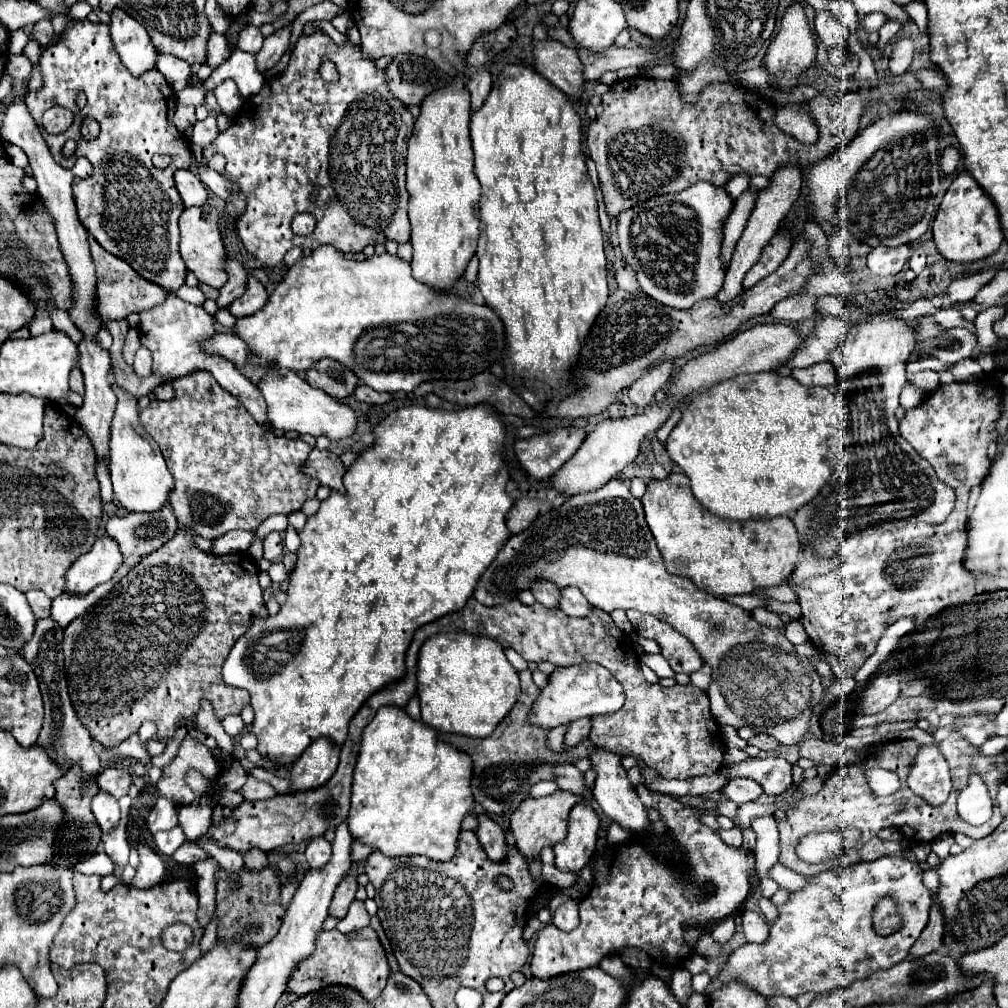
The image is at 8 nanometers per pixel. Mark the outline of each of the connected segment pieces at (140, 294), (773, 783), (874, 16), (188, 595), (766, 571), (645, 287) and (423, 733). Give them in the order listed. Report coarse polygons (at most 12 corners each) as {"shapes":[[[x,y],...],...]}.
{"shapes":[[[89,246],[103,320],[153,310],[171,292],[125,260]],[[749,758],[727,770],[753,778],[769,796],[793,786],[785,758]],[[881,12],[867,14],[861,22],[867,34],[877,32],[887,16]],[[179,528],[65,628],[105,748],[197,730],[221,666],[267,618],[247,552]],[[685,474],[641,502],[667,572],[703,592],[779,586],[799,560],[787,516],[723,520]],[[697,182],[617,216],[641,290],[713,298],[733,200]],[[401,706],[367,724],[349,830],[449,860],[473,762]]]}

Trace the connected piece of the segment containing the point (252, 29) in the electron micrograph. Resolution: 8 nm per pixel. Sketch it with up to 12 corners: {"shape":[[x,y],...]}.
{"shape":[[249,24],[239,32],[237,48],[259,52],[263,36]]}

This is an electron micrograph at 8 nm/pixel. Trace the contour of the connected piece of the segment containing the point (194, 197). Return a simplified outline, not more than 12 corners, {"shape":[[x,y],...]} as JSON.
{"shape":[[191,170],[175,172],[185,208],[203,206],[207,188]]}

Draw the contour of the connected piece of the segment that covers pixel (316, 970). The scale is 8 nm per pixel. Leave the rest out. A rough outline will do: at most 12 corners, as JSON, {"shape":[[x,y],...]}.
{"shape":[[371,926],[323,930],[287,990],[353,986],[373,1000],[391,968]]}

